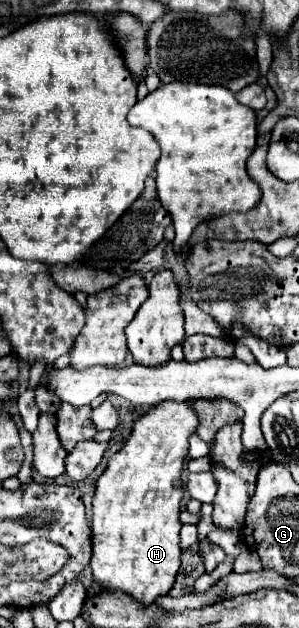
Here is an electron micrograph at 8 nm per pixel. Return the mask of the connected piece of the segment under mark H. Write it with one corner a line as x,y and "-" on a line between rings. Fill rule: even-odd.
162,401
144,413
132,427
124,447
110,457
106,471
96,481
94,493
94,521
92,521
92,573
94,581
108,589
120,589
130,593
136,601
150,605
156,597
166,595
176,579
180,567
180,501
184,497
182,469
184,457
188,455
188,439
196,433
198,413
194,407
174,401

